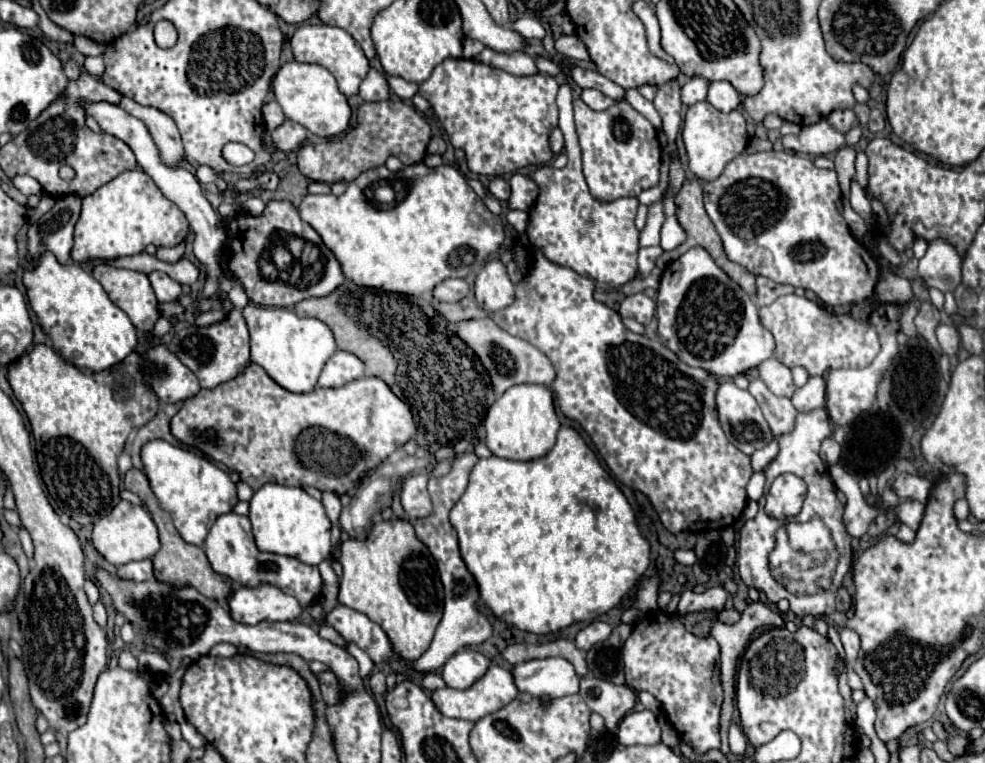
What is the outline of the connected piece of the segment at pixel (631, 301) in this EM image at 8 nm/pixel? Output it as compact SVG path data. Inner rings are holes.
M645 293L629 295L629 297L623 299L623 303L619 307L619 315L623 319L631 317L631 319L637 319L639 323L647 325L655 315L655 301L649 299Z

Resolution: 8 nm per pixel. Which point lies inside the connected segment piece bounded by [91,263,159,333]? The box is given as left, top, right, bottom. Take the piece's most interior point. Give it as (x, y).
(130, 290)

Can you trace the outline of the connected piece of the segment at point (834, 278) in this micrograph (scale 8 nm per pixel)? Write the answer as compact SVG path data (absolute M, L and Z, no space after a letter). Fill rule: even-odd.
M787 151L743 153L733 159L715 181L705 183L703 193L707 215L713 221L723 247L727 247L727 257L749 269L753 275L811 289L825 305L861 303L873 295L873 287L879 281L879 265L851 235L837 209L841 189L835 169L817 169L811 159Z

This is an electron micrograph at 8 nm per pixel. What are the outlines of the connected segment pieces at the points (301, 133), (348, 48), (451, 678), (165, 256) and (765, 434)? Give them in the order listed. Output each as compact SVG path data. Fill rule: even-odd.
M285 119L285 123L273 131L273 141L279 151L295 151L305 143L305 139L307 129L299 123L293 123L291 119Z
M299 25L297 31L291 37L291 49L297 61L303 63L317 63L331 71L331 75L339 83L339 91L345 97L353 97L359 93L359 83L365 79L369 71L369 61L363 53L363 49L357 45L357 41L343 29L339 27L329 27L329 25Z
M461 649L447 659L441 677L453 689L467 689L487 671L489 665L491 661L485 655L471 649Z
M181 243L181 245L177 245L177 247L171 247L171 249L161 247L161 249L157 249L157 259L165 261L165 263L175 263L175 261L179 261L179 259L181 259L183 251L185 251L185 245L183 245L183 243Z
M721 381L717 395L717 413L719 413L719 425L723 427L723 433L727 435L727 441L733 443L739 451L743 451L745 455L751 455L757 449L763 449L771 439L773 433L767 425L767 421L763 419L763 413L755 401L755 397L749 391L739 389L733 381Z

